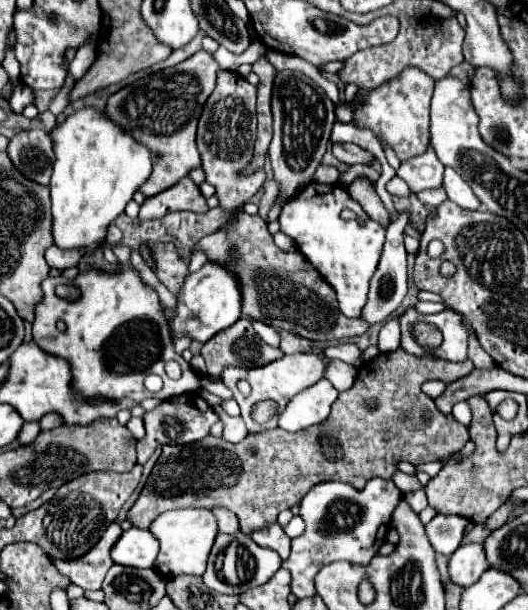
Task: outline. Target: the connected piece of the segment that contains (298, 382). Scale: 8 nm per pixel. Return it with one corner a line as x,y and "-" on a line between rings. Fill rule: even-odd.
290,354
290,356
278,358
278,360
274,360
274,362
266,364
266,366
262,366
262,368
250,368
250,370
244,370
244,368
226,368
226,372
222,372
220,376
222,376
222,382
234,392
234,400
240,402
242,418
244,418
244,422
246,422
246,426
248,426
248,432
260,432
260,430
276,428
276,414
280,414
280,412
286,408
286,404
292,400
294,394
298,394
300,390
308,388
310,384
316,384
316,382
324,376
326,368
328,368
326,358
320,358
320,356
316,356
316,354
-
240,380
248,380
248,382
250,382
252,392
250,392
248,396
244,396
244,394
238,390
236,384
238,384
-
260,400
274,400
274,402
276,402
276,414
274,414
274,416
268,420
268,424
264,424
264,426
258,426
258,424
252,420
252,416
250,416
254,404
260,402

